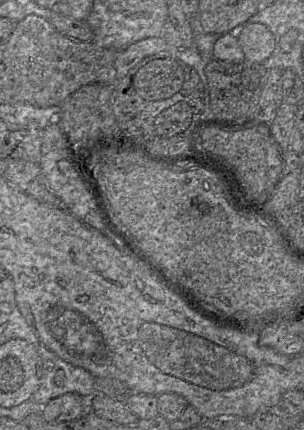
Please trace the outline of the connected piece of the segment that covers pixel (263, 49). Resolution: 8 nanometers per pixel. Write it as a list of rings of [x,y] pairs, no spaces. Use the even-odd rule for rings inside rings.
[[[245,23],[237,30],[238,43],[245,59],[264,63],[275,49],[275,39],[267,26],[260,23]]]

